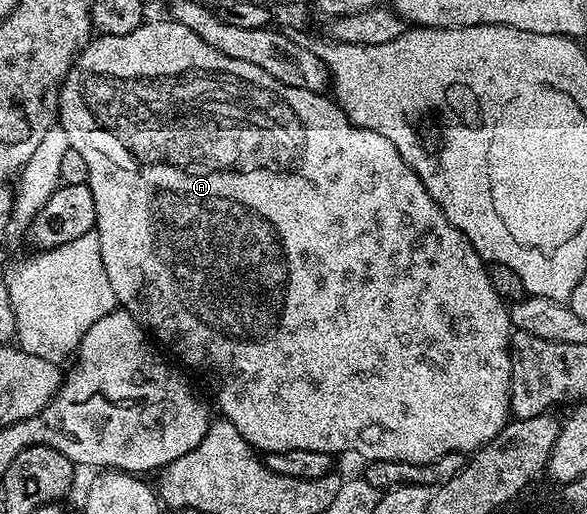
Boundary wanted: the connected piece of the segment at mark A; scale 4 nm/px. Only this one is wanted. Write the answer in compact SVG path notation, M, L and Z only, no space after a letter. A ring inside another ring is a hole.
M148 19L126 35L110 35L109 37L100 35L85 44L70 67L70 71L64 76L64 82L60 84L58 123L66 131L66 139L71 152L77 153L84 160L85 167L88 168L86 184L94 195L96 217L104 217L104 213L108 213L108 221L104 221L104 225L112 225L112 209L136 209L136 217L140 217L140 221L132 221L132 225L136 225L136 233L144 233L144 237L140 237L140 241L144 241L144 249L132 249L132 253L144 253L144 257L136 257L136 261L144 261L144 265L148 265L144 273L148 273L148 277L152 277L152 281L156 281L156 285L160 285L160 289L164 289L164 293L168 293L168 297L176 301L176 313L180 313L180 317L176 317L176 321L180 321L180 337L172 337L172 345L176 345L175 356L179 360L184 360L190 368L197 369L212 384L212 389L216 392L216 405L220 408L219 416L223 420L234 423L234 427L242 435L242 439L246 439L248 445L264 455L301 449L302 451L326 451L333 455L357 453L358 456L368 461L394 459L406 463L430 463L442 455L451 453L471 454L481 445L490 443L490 439L494 439L494 435L503 431L504 426L510 420L512 408L510 403L510 383L512 382L510 346L514 330L508 314L509 306L504 298L498 295L498 291L494 291L488 278L488 265L484 258L478 255L478 251L474 251L466 235L448 222L446 215L438 207L438 203L434 203L430 191L426 191L422 179L418 179L418 175L404 162L402 155L398 155L398 147L394 147L390 139L385 139L376 131L359 129L353 125L335 100L331 96L323 97L324 95L323 92L315 89L290 87L286 83L278 83L278 79L262 71L262 67L254 67L254 63L246 63L242 59L230 59L230 55L222 55L222 51L210 47L210 43L194 35L190 27L182 27L182 23L171 19L165 19L165 21Z

